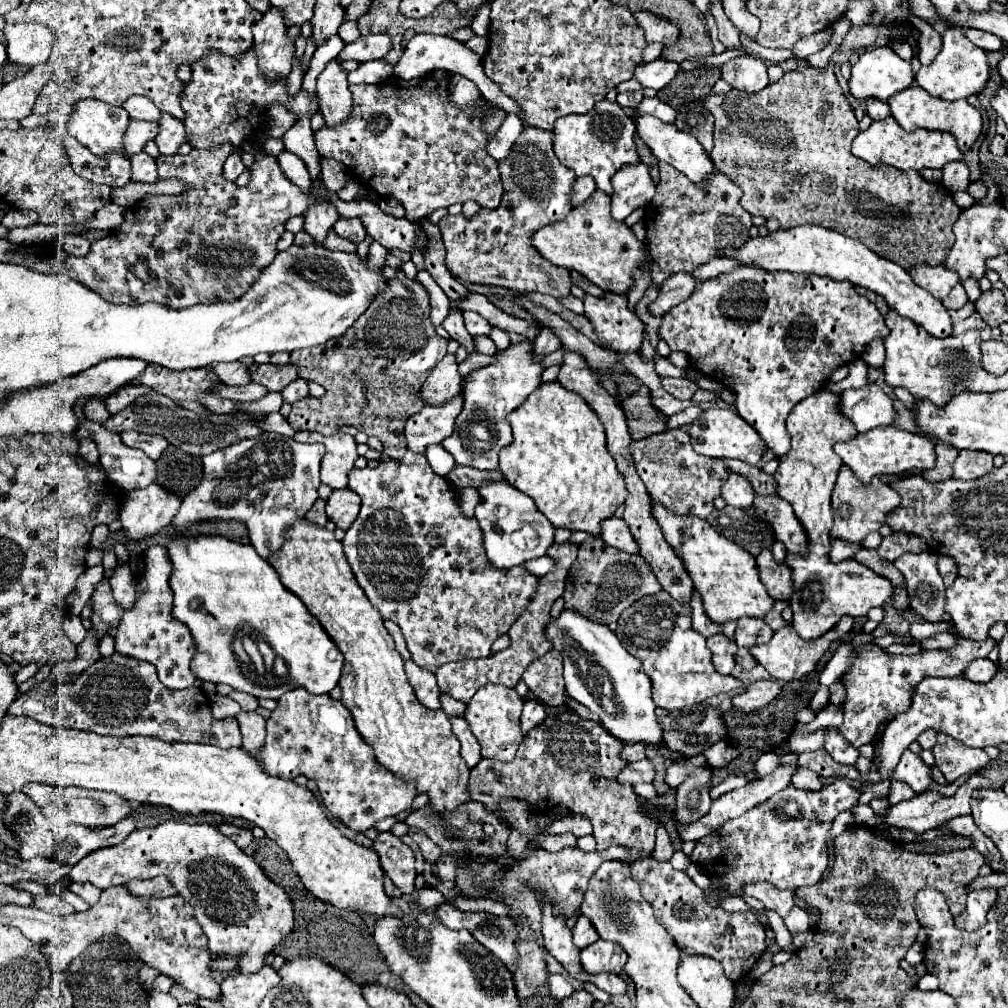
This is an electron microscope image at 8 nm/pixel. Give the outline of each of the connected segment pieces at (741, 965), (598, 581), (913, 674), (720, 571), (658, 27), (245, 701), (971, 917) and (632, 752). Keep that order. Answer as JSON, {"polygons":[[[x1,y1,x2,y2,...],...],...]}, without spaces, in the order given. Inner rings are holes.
{"polygons":[[[654,858,638,860,630,866,632,876,640,882,644,898,652,904,658,922,666,928,666,932,674,938,676,946,684,950,686,954,702,954,716,958,724,974,738,982,742,976,746,976,756,960,766,950,764,942,764,926,756,918,756,914,750,912,726,912,722,908,708,906,704,898,704,890,700,890,684,872,674,870,670,862,658,862]],[[592,538,578,546,578,558,572,564,566,580,564,608,608,626,616,622,622,610,626,610,632,602,656,592,660,592,660,586,652,576,652,570,648,570,648,562,644,562,640,554,624,554,616,548,610,548,604,540]],[[958,638,956,644,948,650,926,650,912,656,888,656,882,648,876,644,862,644,856,646,856,660,850,664,848,672,840,678,840,682,846,688,844,698,844,724,838,728,840,734,852,744,862,746,870,744,876,736,878,726,888,718,900,714,900,710,908,708,908,702,912,702,912,690,914,686,926,678,926,676,938,676,938,678,954,678,964,672,968,662,976,658,988,656,988,652,996,646,992,638,986,638,982,642,972,642]],[[652,500,652,516,660,524,666,542,690,574,694,588,702,596,704,612,712,622,738,620,742,616,764,618,764,614,772,610,774,602,772,598,768,598,768,592,758,578,756,560,746,550,714,532,714,528,706,520,692,514,676,514,656,500]],[[636,12,636,20,644,28,648,42,660,42,664,46,672,46,678,42,678,30,670,30,670,20,648,12]],[[232,690,228,696,230,696,234,702,238,702,240,708,242,708,244,712,250,712,250,710,256,710,256,708,258,708,258,700,256,700,254,696,250,696,250,694,244,694,244,692,236,692,236,690]],[[984,888,984,890,972,890,966,900,966,910,958,914,956,926,962,930,976,930,986,922,986,912,996,902,998,890,996,888]],[[624,744,620,756,622,756,626,762,642,760,642,758,644,758,644,746,642,746,642,744]]]}

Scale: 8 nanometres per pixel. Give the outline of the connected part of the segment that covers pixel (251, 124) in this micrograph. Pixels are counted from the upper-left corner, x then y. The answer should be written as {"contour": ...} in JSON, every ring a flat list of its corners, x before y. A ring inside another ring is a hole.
{"contour":[[248,50,242,62,220,58,220,54,210,54,204,58,204,62,196,62,196,66,192,66,192,80,184,86,180,100,186,112,184,126,190,136,190,146,200,150,212,150,224,142,244,146,244,142,256,138,262,126,264,106,270,102,286,102,290,110,298,114,298,118,308,114,312,102,318,104,318,98,308,96,304,90,300,90,296,98,288,98,284,80,266,84,258,70,258,58,254,50]]}

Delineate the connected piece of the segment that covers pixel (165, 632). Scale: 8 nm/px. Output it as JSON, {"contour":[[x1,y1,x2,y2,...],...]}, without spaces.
{"contour":[[150,546,144,554,144,562,146,572,136,582,136,606,132,610,124,610,114,636,114,650,122,656,154,664,160,682,172,690,190,688,192,684,196,684,196,678,192,678,190,670,192,636,182,622,176,622,172,618,172,590,168,586,172,564,168,562,166,548]]}

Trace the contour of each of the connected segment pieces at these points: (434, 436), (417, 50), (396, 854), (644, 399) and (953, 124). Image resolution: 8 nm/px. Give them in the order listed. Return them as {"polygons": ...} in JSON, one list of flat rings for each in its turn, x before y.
{"polygons":[[[462,390,442,406,424,406,406,422,408,450,424,454,428,444,440,444,454,432,456,416,464,406]],[[416,34,404,48,404,54,402,58,396,62,394,66,394,74,396,76,402,76,404,80,414,80,418,76,424,76,432,70,446,70,446,72,454,72,454,74,462,74,464,78,472,80,478,90,484,94,484,98,492,98,492,102,496,102,504,112,512,110,512,114,518,114,518,106,516,102,512,102,512,98,504,96,502,90,484,74,482,66,480,66,480,56,474,54,472,50,468,50,464,46,464,42,458,42,458,40,452,40,448,36,436,36,436,34]],[[380,832,372,840,372,850,378,854,380,866,394,886,400,888,402,894,412,894,416,880,412,850,390,832]],[[640,386,632,396,624,398,620,402,620,408,626,414,628,432,632,440,642,440,666,430,666,416,662,416,656,408,652,408,648,388,644,386]],[[910,86,908,90,902,90,900,94,894,94,890,100,890,110,892,116,896,118,896,122,904,128,904,130,916,130,916,128,928,128,928,130,940,130,940,132,950,132,956,142,958,148,962,152,970,150,970,146,976,142,976,138,982,132,982,116,980,112,968,104,966,100,954,100,954,102,946,102,946,100,938,100,932,98,926,90,922,90,920,86]]]}

